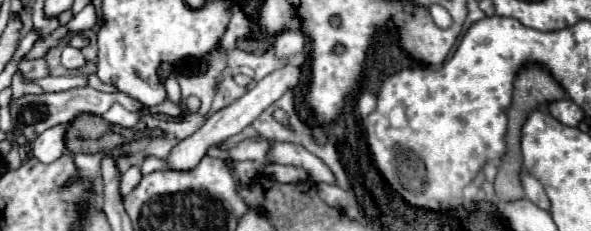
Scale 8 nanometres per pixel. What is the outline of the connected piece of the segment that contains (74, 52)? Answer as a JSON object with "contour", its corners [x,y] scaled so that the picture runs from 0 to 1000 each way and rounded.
{"contour":[[[110,199],[107,225],[103,225],[103,277],[110,294],[120,294],[120,303],[130,303],[144,277],[144,242],[137,234],[137,216],[130,208],[120,208],[120,199]]]}

